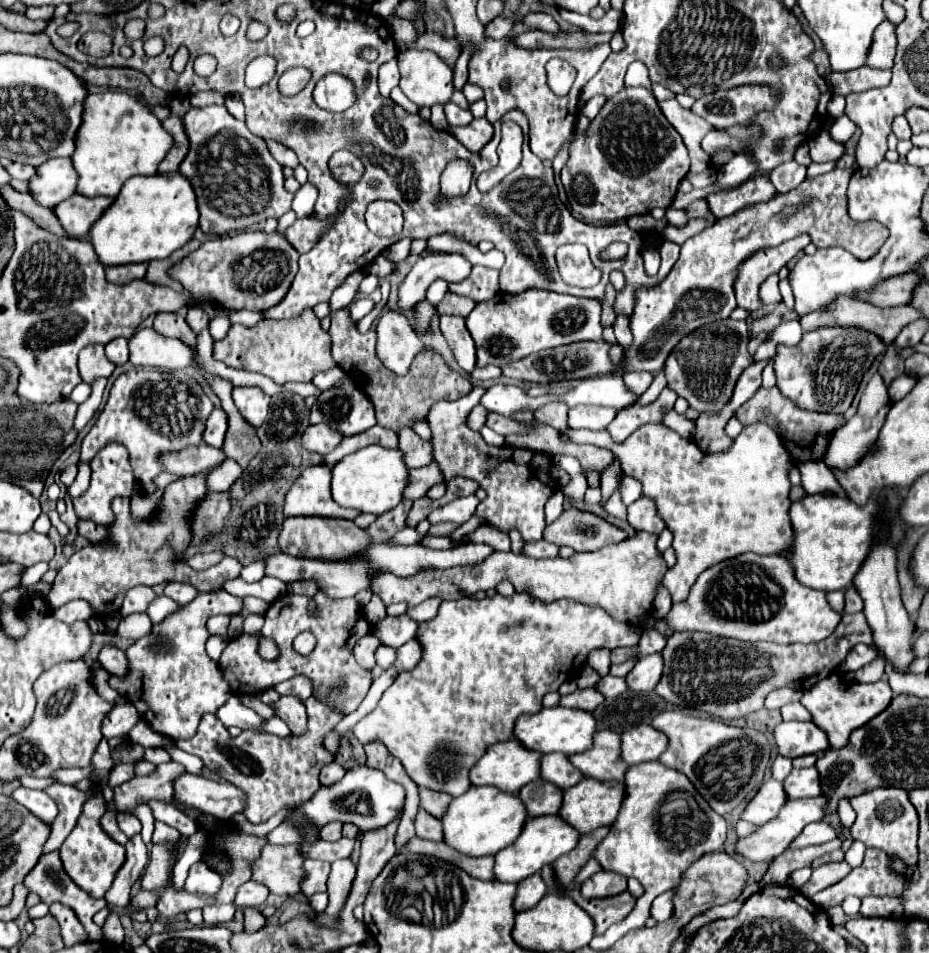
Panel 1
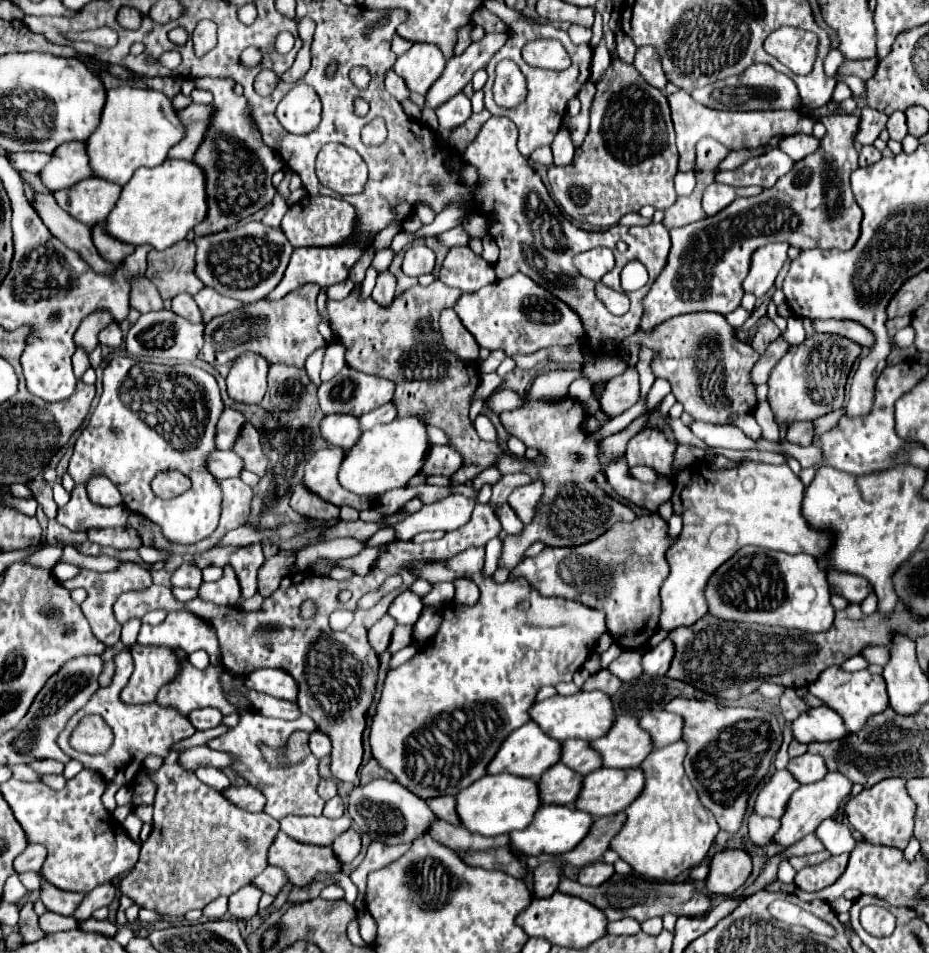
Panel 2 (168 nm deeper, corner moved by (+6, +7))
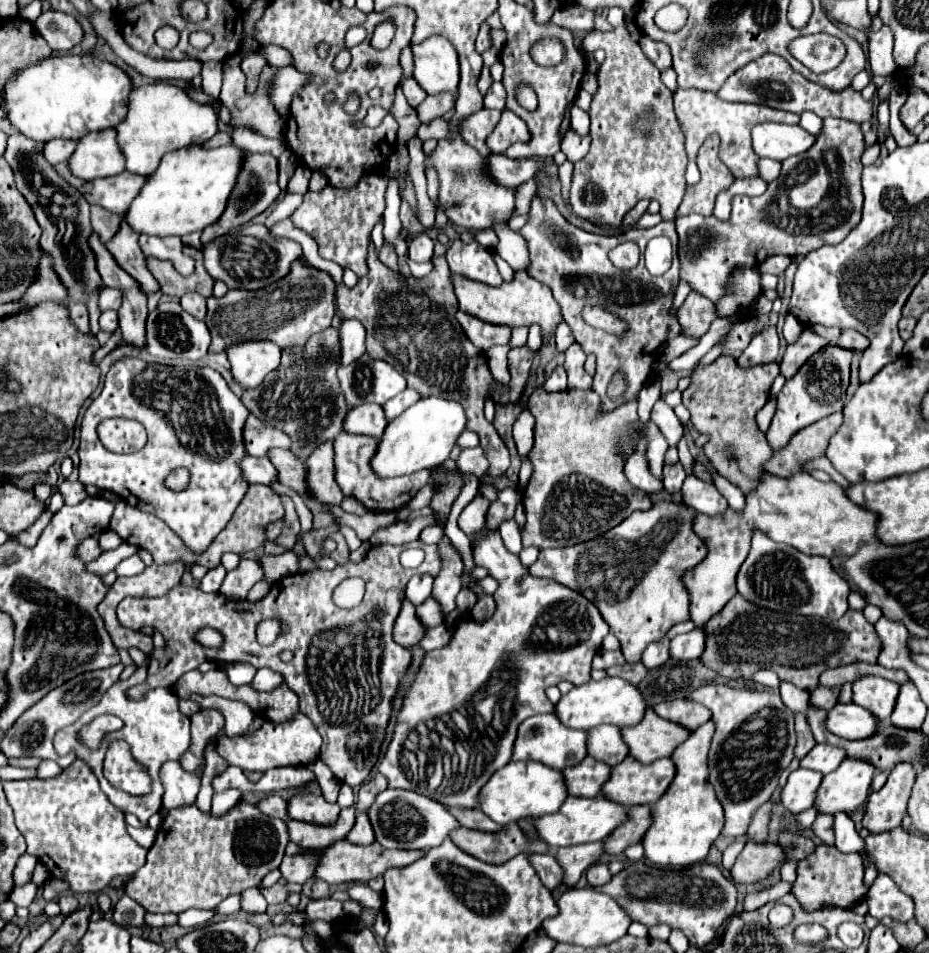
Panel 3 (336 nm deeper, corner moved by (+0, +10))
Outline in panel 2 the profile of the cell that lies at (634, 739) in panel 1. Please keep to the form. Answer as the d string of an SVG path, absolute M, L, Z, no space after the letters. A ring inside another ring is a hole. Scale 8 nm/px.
M664 709L640 717L640 725L652 735L656 747L666 747L682 737L682 717Z

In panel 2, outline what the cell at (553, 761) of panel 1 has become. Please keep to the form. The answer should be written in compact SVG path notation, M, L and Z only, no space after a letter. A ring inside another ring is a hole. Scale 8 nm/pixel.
M566 739L562 743L562 763L580 775L588 775L602 767L602 757L590 747L590 741Z

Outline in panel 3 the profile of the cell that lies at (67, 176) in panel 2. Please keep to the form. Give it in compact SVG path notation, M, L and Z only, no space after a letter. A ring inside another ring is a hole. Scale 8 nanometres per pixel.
M112 130L90 132L78 140L72 152L70 172L80 180L96 180L120 174L124 170L124 156L116 152L116 136Z

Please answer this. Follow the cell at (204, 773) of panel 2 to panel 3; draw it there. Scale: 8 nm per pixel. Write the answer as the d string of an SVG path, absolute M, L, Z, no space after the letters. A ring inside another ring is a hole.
M226 788L222 792L216 792L212 798L212 812L214 816L220 816L224 812L228 812L234 804L238 804L242 798L242 790L238 788Z

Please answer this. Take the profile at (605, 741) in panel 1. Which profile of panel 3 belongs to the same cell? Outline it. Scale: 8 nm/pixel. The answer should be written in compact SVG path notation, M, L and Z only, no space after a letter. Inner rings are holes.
M652 708L646 710L644 718L630 728L622 728L622 740L628 746L628 756L642 764L652 764L658 758L672 754L680 742L688 738L688 730L656 716Z

